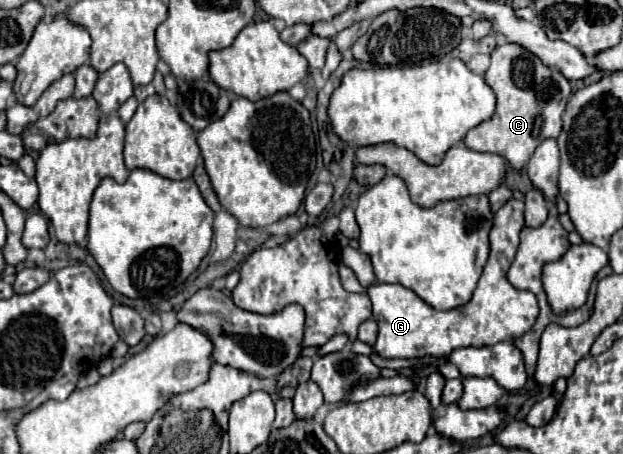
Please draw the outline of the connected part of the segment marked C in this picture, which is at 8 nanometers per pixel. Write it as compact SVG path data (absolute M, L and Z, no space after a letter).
M506 43L492 51L492 65L486 71L484 81L496 93L496 111L488 121L470 129L462 141L474 151L500 153L514 169L520 169L544 139L556 139L560 135L560 117L572 91L570 81L518 43Z

